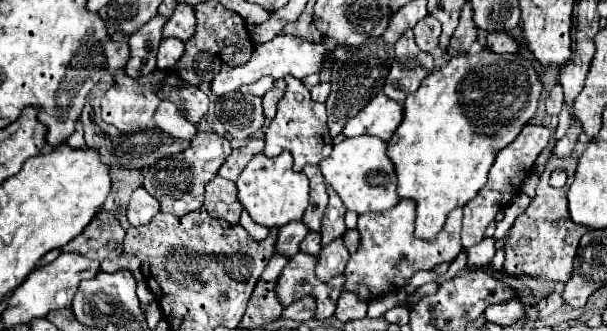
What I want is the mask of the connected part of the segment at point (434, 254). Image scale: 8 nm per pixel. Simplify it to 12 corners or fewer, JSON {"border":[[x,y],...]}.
{"border":[[416,203],[358,217],[344,291],[394,291],[462,251],[462,209],[436,239],[416,239]]}

